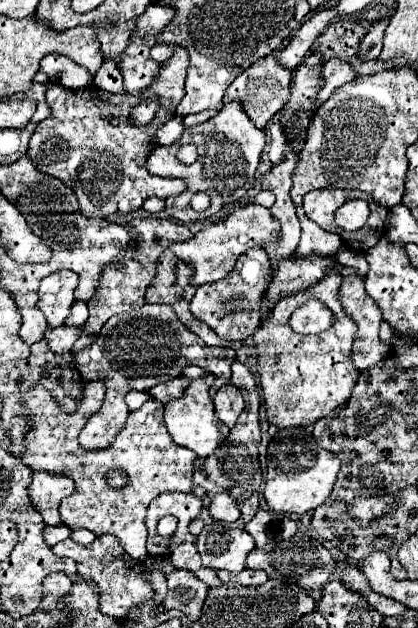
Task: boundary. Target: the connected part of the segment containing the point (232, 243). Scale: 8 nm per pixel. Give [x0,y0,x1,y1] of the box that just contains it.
[169,204,281,286]

